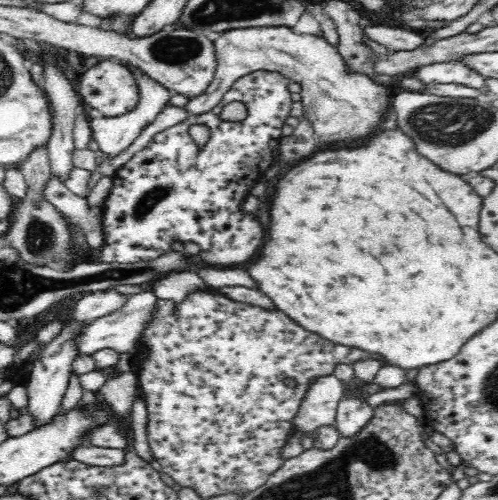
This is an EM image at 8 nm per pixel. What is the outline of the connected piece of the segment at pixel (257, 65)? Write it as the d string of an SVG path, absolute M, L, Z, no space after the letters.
M287 26L250 27L219 35L214 49L217 65L213 81L205 93L190 99L182 107L189 117L211 113L237 79L259 70L277 71L290 81L301 84L305 116L311 120L319 139L329 145L351 143L351 139L367 139L377 131L379 123L391 108L393 97L387 95L387 89L371 80L369 75L349 74L338 49L321 37L297 35Z

